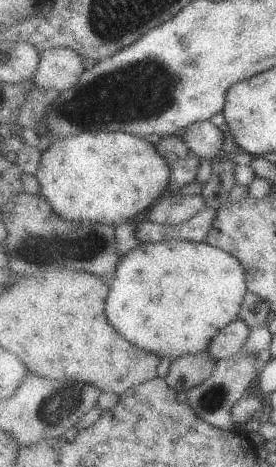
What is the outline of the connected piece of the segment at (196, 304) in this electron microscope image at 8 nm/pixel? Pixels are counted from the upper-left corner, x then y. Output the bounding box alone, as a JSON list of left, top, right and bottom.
[108,239,250,362]

